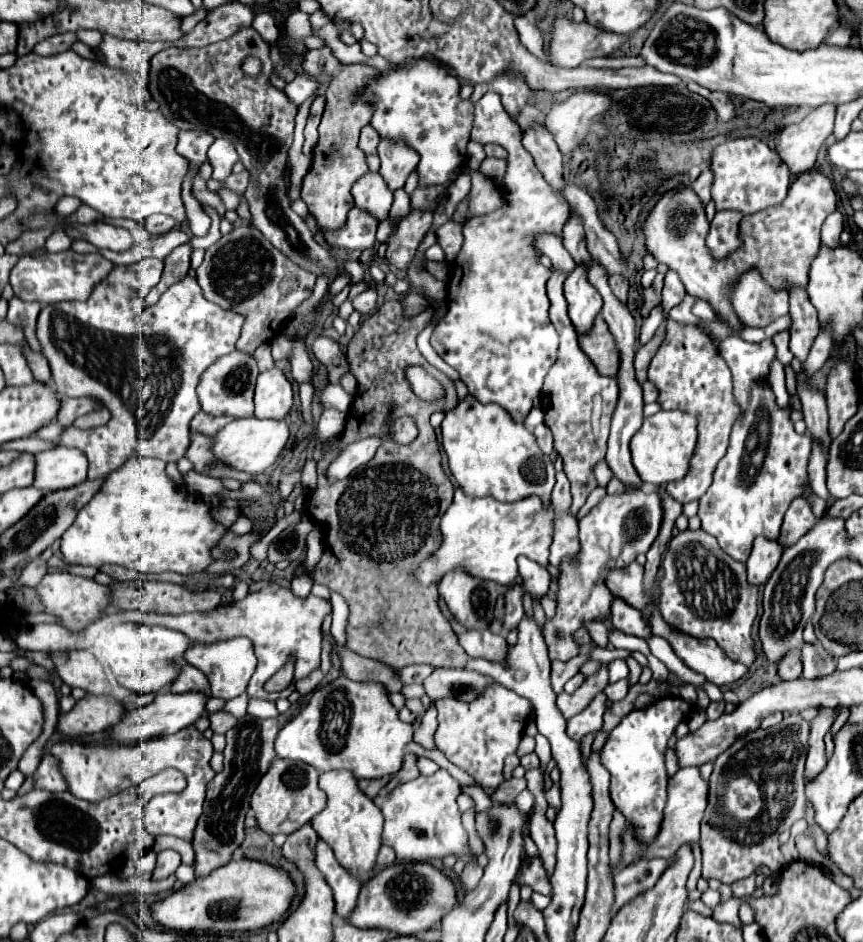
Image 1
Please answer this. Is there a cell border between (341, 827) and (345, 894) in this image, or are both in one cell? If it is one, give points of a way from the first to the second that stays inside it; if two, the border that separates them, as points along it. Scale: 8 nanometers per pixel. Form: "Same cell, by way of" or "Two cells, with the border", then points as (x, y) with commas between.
Two cells, with the border (320, 840), (325, 840), (333, 848), (334, 854), (337, 856), (337, 859), (341, 862), (341, 865), (344, 865), (354, 876), (357, 876), (362, 884)

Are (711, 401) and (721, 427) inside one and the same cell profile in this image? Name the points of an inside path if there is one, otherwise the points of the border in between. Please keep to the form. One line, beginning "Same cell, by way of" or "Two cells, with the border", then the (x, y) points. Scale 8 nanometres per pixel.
Same cell, by way of (710, 427)

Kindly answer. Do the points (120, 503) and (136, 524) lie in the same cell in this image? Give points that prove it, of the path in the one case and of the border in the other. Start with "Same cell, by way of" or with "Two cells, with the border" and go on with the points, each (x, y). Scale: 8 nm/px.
Same cell, by way of (131, 511)

